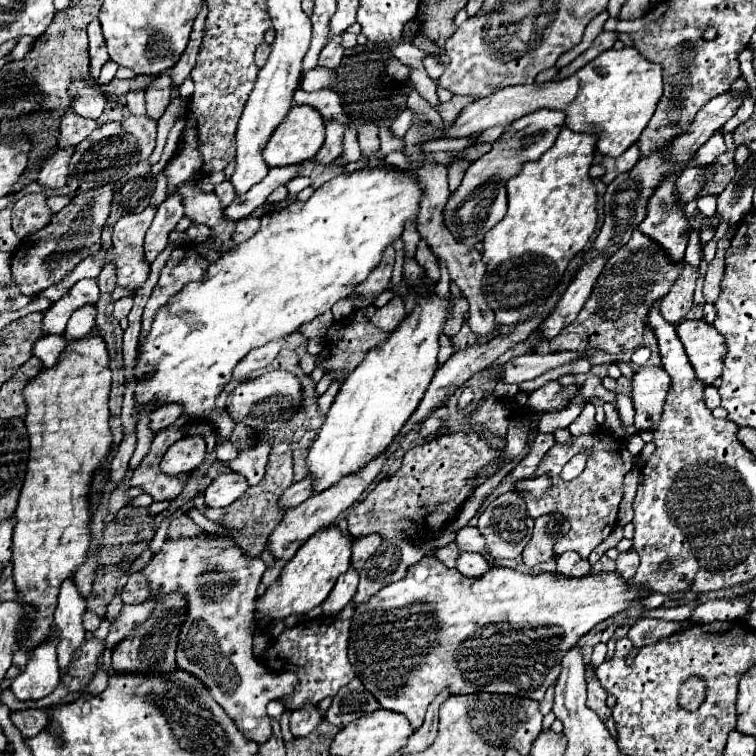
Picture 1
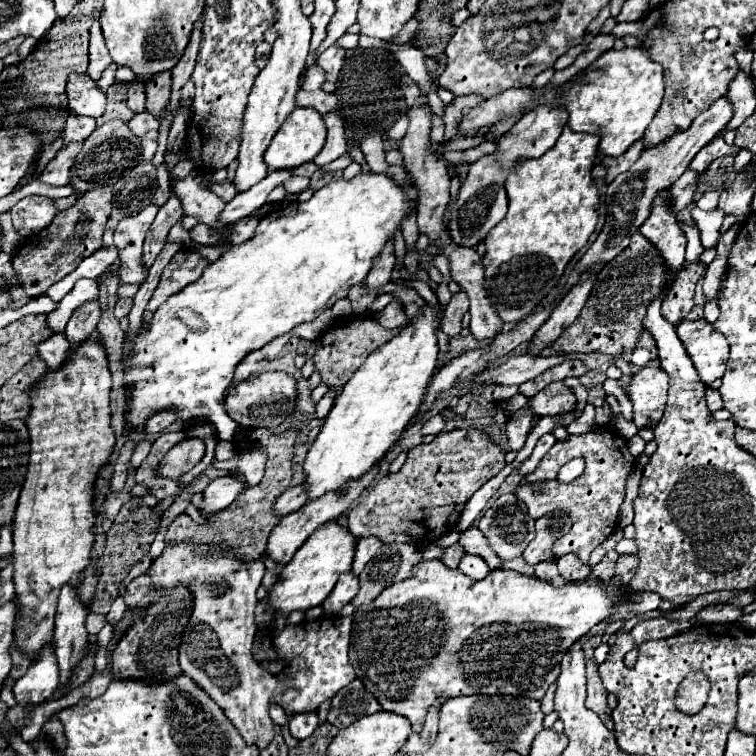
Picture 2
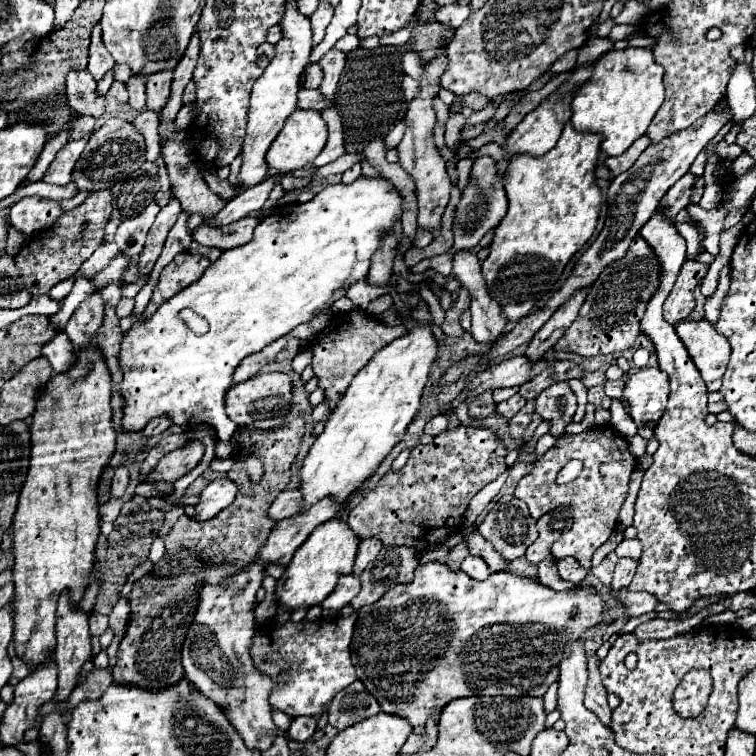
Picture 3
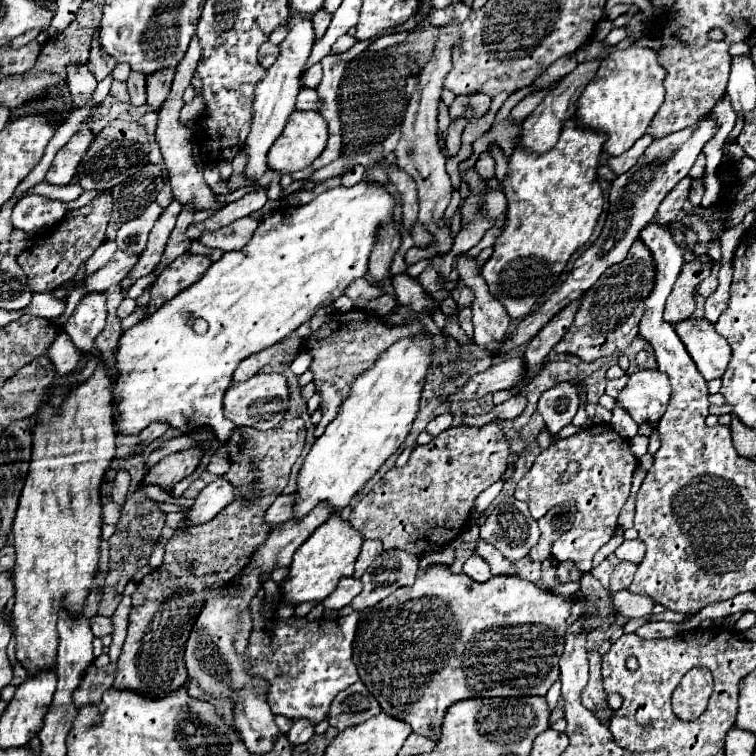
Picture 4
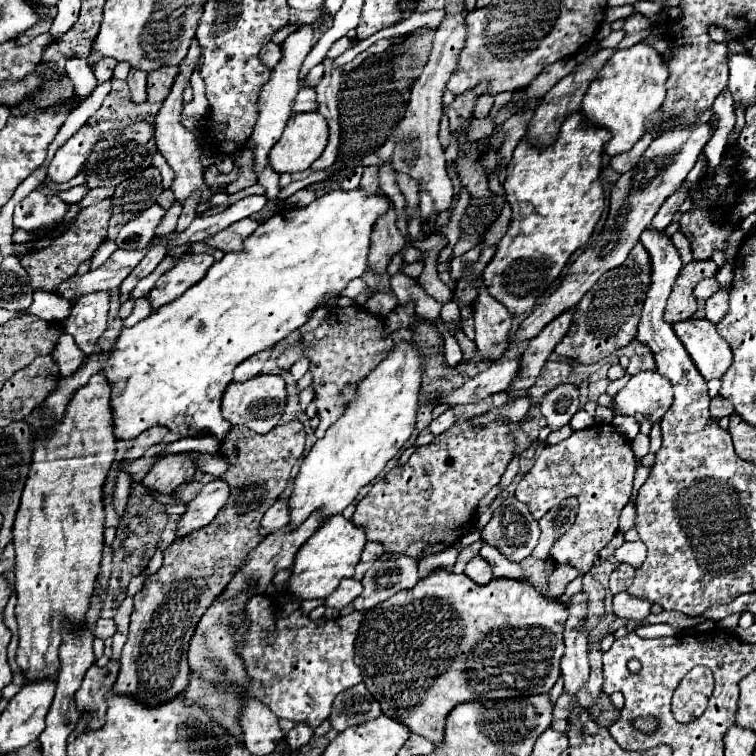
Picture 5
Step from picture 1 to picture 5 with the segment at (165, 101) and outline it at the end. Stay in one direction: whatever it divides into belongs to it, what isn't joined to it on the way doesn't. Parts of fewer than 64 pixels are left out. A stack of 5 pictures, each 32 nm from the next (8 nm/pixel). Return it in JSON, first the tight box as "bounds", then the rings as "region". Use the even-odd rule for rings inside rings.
{"bounds":[148,68,178,104],"region":[[[160,68],[148,74],[148,102],[150,104],[158,104],[166,100],[176,74],[178,74],[178,68]]]}

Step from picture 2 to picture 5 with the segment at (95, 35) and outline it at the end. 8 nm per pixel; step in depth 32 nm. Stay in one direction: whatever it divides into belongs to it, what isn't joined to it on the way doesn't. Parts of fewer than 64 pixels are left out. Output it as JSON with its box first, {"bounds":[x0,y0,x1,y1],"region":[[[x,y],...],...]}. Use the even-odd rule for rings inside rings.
{"bounds":[92,58,118,82],"region":[[[102,58],[100,62],[96,62],[96,64],[92,64],[92,72],[94,72],[94,76],[96,76],[96,80],[98,82],[104,82],[104,80],[108,80],[108,78],[112,78],[112,70],[114,70],[114,66],[116,66],[118,62],[116,60],[112,60],[112,58]]]}

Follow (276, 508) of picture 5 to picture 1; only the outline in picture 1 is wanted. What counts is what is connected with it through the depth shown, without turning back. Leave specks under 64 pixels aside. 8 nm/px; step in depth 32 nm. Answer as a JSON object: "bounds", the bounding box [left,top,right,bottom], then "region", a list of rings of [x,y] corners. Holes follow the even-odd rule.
{"bounds":[280,476,312,508],"region":[[[308,476],[296,484],[292,484],[284,496],[280,496],[280,504],[284,508],[290,508],[290,506],[296,506],[296,504],[302,504],[308,496],[312,496],[312,480],[308,480]]]}

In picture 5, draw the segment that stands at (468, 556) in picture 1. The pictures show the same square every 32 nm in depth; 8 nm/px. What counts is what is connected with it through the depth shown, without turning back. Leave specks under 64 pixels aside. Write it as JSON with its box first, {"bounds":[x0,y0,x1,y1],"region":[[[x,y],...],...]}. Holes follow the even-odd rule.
{"bounds":[464,556,494,584],"region":[[[474,556],[474,558],[466,564],[464,574],[466,574],[468,578],[472,578],[476,584],[488,584],[488,582],[494,578],[490,564],[488,564],[482,556]]]}

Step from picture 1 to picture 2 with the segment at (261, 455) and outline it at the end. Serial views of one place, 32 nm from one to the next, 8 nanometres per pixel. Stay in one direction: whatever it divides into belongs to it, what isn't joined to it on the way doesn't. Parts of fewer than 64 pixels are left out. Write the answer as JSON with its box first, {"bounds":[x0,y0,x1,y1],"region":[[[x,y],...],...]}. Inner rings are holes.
{"bounds":[214,448,264,484],"region":[[[248,448],[248,452],[240,452],[236,458],[226,462],[214,460],[214,466],[228,472],[238,470],[248,484],[258,484],[264,476],[264,448]]]}

